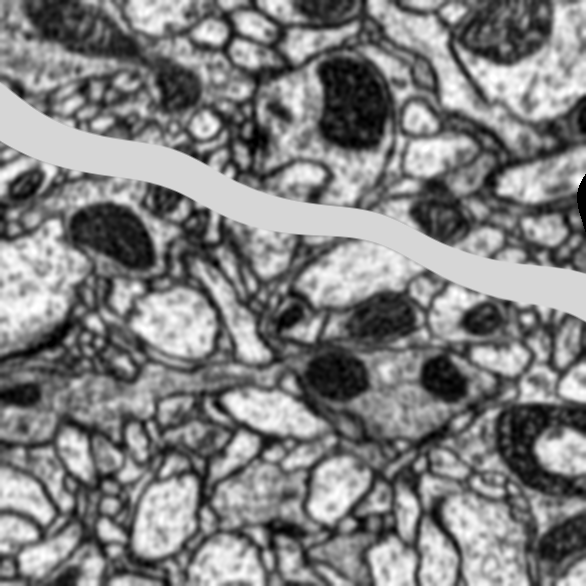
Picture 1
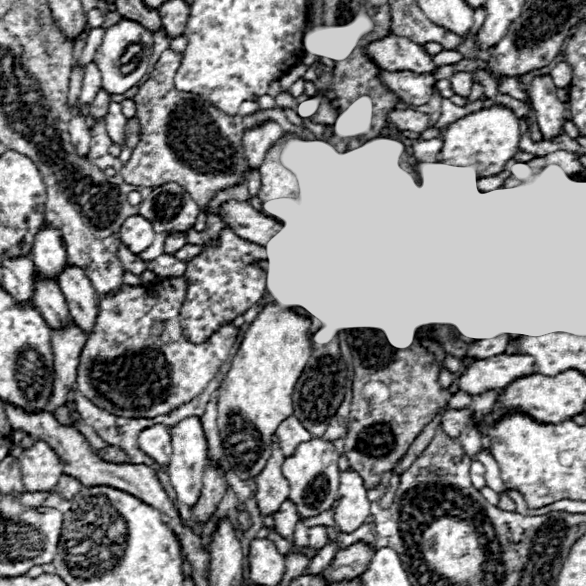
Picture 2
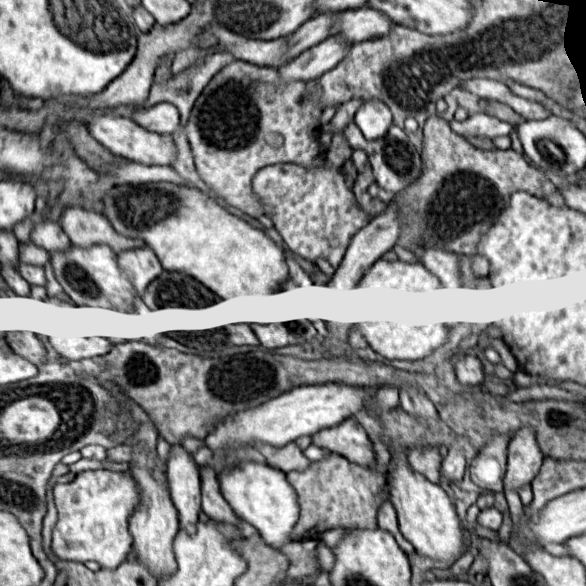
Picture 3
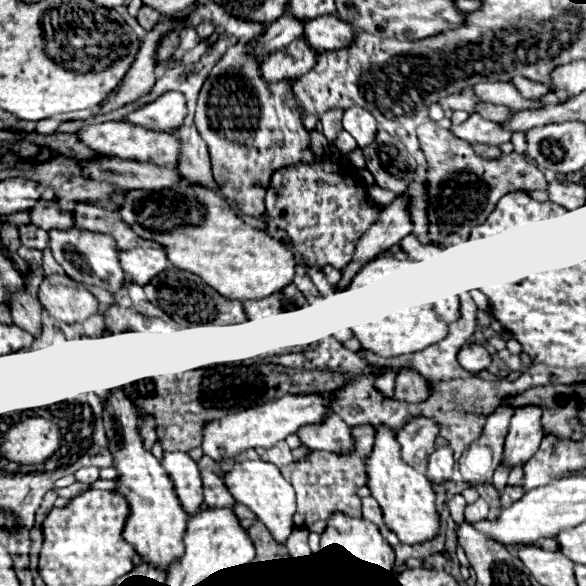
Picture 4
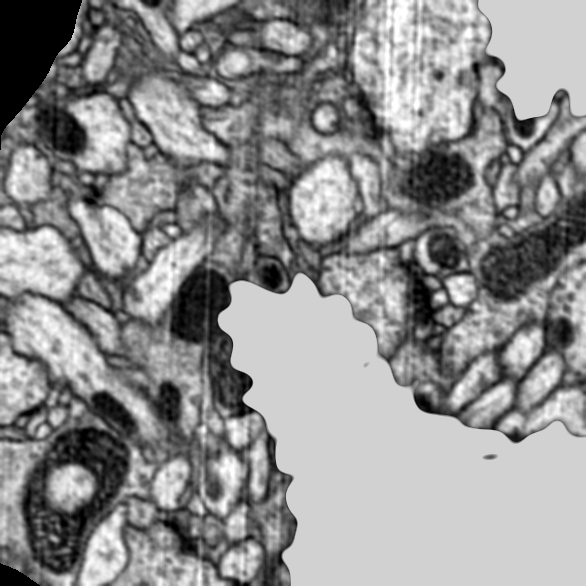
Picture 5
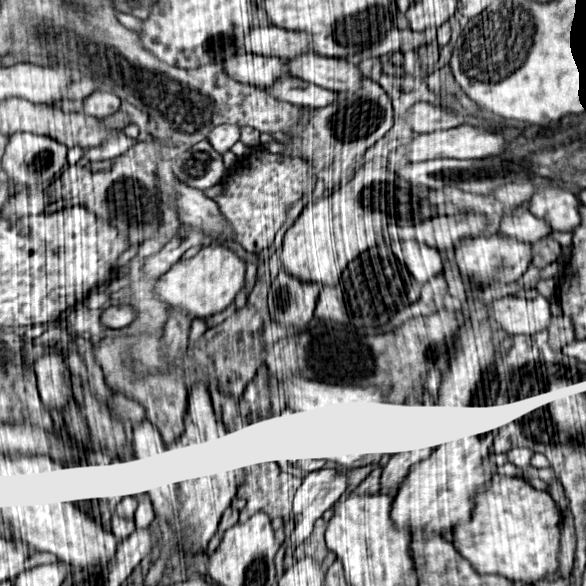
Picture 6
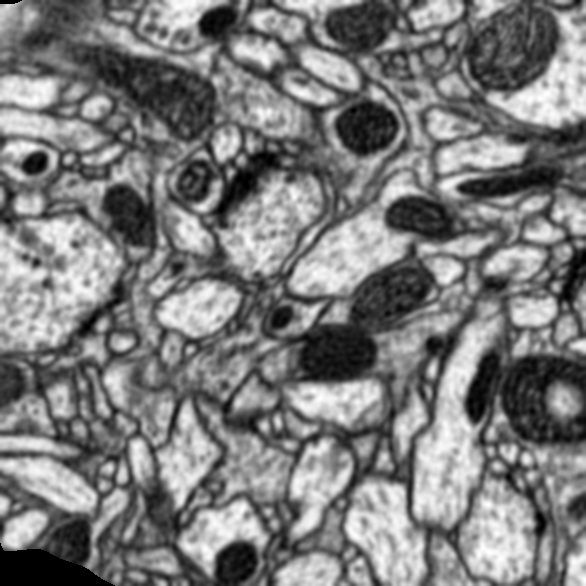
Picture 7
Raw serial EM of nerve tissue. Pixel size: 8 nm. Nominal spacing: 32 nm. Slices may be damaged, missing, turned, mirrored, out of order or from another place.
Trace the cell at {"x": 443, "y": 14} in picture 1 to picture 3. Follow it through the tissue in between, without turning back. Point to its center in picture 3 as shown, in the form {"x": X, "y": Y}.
{"x": 142, "y": 19}

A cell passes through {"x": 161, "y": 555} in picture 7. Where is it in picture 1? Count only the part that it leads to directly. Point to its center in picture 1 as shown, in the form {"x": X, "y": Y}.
{"x": 128, "y": 585}

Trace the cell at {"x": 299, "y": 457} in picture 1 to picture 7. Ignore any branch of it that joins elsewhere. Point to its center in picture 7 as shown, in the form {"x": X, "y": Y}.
{"x": 297, "y": 427}

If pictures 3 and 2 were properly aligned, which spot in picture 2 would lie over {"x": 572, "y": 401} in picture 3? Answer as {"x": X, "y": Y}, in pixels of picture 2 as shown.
{"x": 324, "y": 7}

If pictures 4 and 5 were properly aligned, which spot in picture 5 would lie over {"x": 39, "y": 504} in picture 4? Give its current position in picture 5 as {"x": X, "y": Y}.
{"x": 9, "y": 440}

